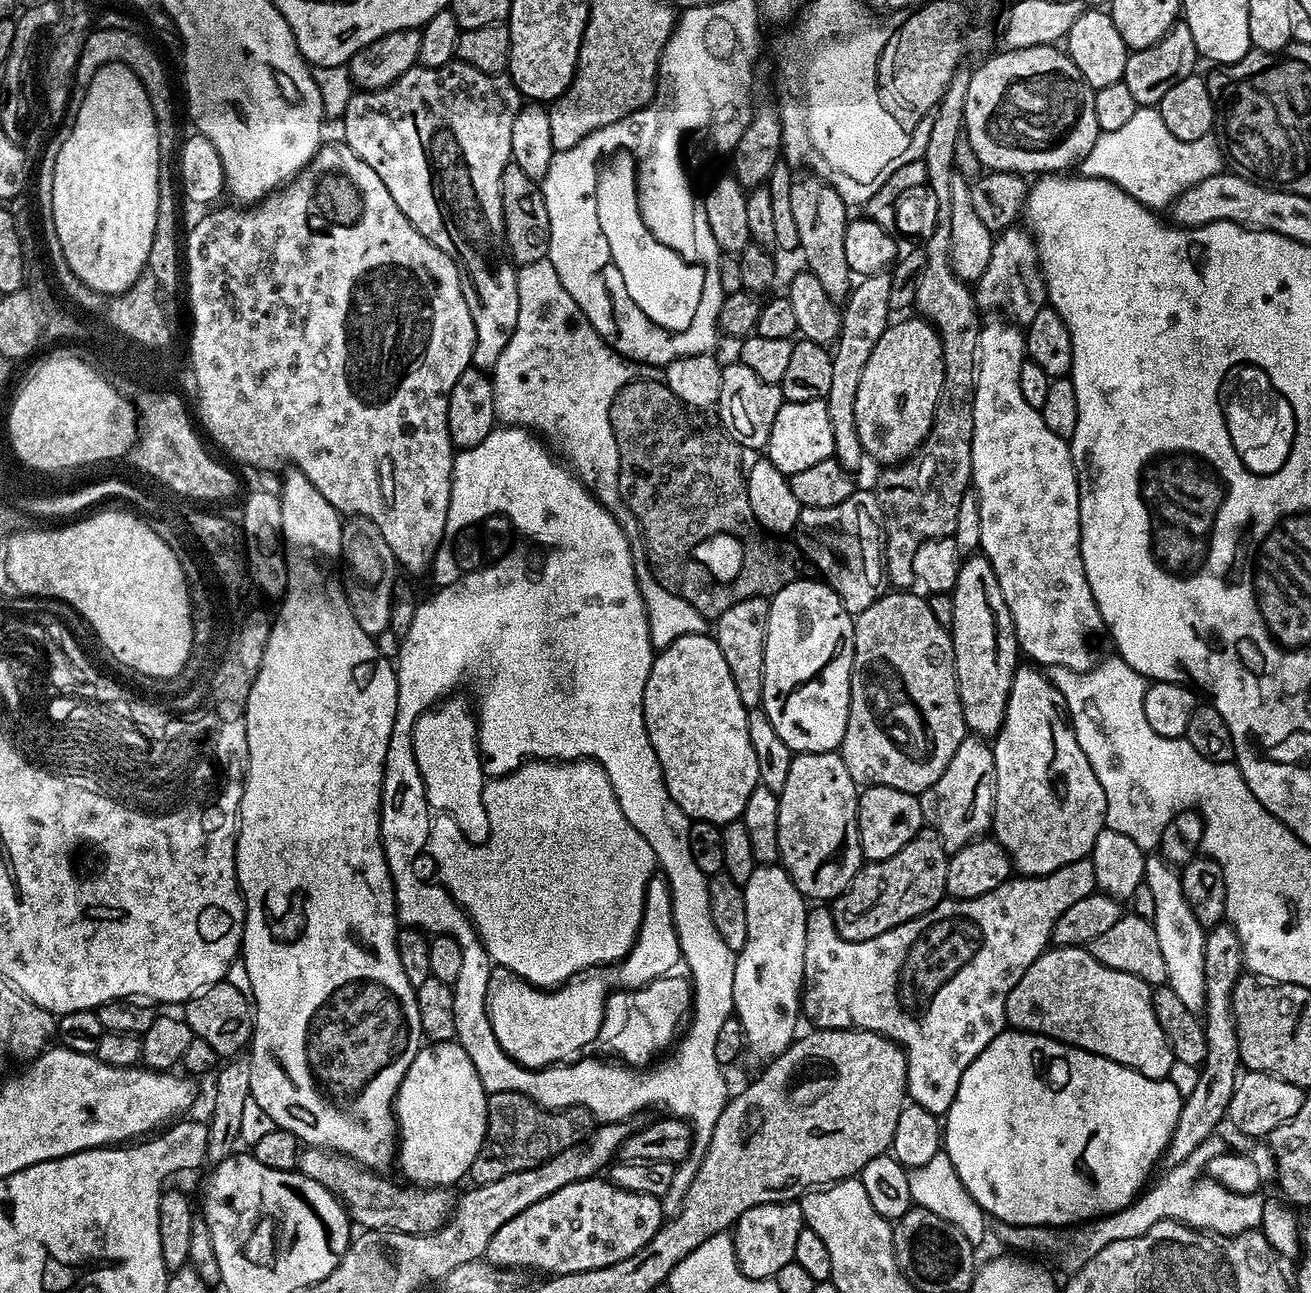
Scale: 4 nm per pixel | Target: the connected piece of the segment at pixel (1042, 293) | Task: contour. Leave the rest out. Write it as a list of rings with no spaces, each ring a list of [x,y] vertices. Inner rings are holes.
[[[1005,228],[993,239],[989,265],[975,285],[974,295],[981,309],[1001,308],[1013,316],[1009,317],[1017,325],[1026,326],[1034,322],[1038,310],[1042,310],[1048,304],[1048,288],[1044,285],[1044,274],[1040,270],[1040,255],[1036,252],[1036,241],[1033,240],[1031,231],[1021,228]]]

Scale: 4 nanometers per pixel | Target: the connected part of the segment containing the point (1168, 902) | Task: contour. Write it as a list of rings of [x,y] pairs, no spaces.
[[[1149,855],[1144,862],[1143,887],[1146,892],[1148,888],[1148,896],[1152,899],[1150,919],[1154,926],[1154,934],[1158,934],[1158,947],[1162,950],[1162,958],[1166,962],[1167,987],[1172,988],[1174,994],[1178,994],[1178,998],[1187,1008],[1200,1014],[1204,1010],[1206,994],[1206,974],[1204,973],[1206,930],[1194,918],[1194,912],[1190,910],[1190,904],[1182,894],[1179,871],[1163,855],[1152,855]]]

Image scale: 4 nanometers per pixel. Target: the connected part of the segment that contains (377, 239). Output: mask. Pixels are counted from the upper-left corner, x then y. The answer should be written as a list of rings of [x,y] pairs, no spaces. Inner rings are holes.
[[[343,142],[325,143],[314,154],[311,162],[291,182],[273,192],[272,195],[264,197],[263,200],[251,206],[232,207],[236,208],[220,208],[217,212],[202,217],[188,232],[188,304],[192,307],[192,337],[188,340],[186,356],[188,360],[196,356],[196,366],[193,368],[195,377],[200,376],[200,372],[220,372],[220,384],[228,384],[228,388],[232,388],[232,392],[220,392],[220,428],[212,424],[212,430],[208,436],[213,441],[217,440],[234,459],[245,460],[248,464],[257,464],[260,468],[272,468],[275,464],[284,464],[289,460],[292,463],[291,467],[301,472],[316,487],[318,494],[322,494],[322,498],[326,498],[326,502],[330,502],[330,506],[334,506],[337,512],[348,518],[372,520],[374,526],[382,530],[382,538],[386,538],[386,546],[390,546],[397,565],[401,569],[409,568],[412,572],[420,572],[424,568],[425,571],[431,565],[436,551],[439,550],[444,540],[444,532],[450,527],[446,522],[446,510],[452,507],[450,490],[452,489],[454,449],[448,429],[448,399],[450,390],[454,390],[454,382],[458,382],[462,370],[469,368],[472,363],[472,351],[476,341],[474,322],[470,318],[470,310],[462,294],[460,272],[456,268],[456,263],[445,252],[438,250],[438,246],[434,246],[422,234],[418,234],[418,230],[408,221],[406,214],[398,210],[398,202],[390,198],[390,190],[386,190],[382,178],[378,178],[378,174],[374,174],[374,170],[370,170],[370,166],[366,166],[366,162],[362,162],[362,158],[358,158],[358,154],[354,154],[354,150],[350,150]]]

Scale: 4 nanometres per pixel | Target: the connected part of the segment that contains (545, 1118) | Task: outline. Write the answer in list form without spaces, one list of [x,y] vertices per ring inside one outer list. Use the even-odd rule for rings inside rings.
[[[493,1092],[488,1097],[486,1138],[478,1158],[472,1163],[471,1183],[498,1182],[498,1178],[506,1178],[506,1174],[542,1166],[542,1162],[554,1158],[554,1154],[562,1154],[562,1150],[585,1143],[593,1124],[593,1117],[579,1108],[549,1110],[521,1092]]]

